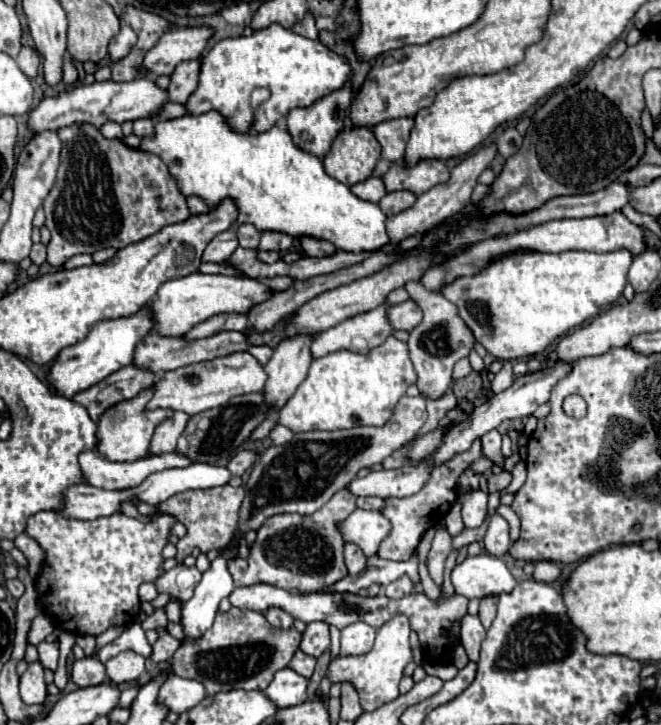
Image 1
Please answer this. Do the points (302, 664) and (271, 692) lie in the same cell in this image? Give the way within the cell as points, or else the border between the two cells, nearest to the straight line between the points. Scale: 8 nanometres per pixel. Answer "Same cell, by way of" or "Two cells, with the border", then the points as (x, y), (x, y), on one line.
Two cells, with the border (288, 667), (292, 669), (292, 671), (296, 671), (298, 675), (301, 675), (302, 677), (305, 677), (307, 680), (309, 680)

